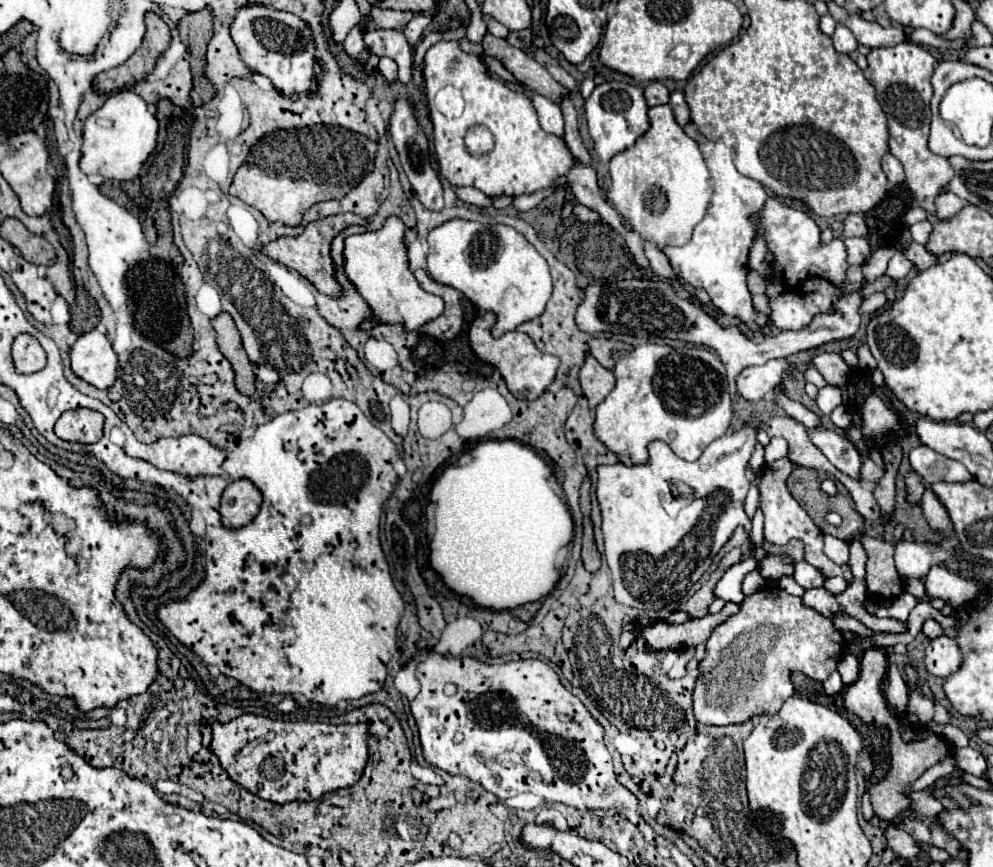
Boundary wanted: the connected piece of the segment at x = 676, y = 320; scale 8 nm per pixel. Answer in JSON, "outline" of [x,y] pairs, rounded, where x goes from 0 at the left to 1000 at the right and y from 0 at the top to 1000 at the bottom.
{"outline":[[[634,321],[634,323],[622,323],[616,328],[596,328],[588,332],[588,344],[580,358],[578,371],[582,371],[582,378],[592,385],[600,383],[614,383],[614,385],[632,385],[632,388],[645,388],[645,390],[679,390],[687,394],[697,394],[705,399],[713,399],[721,404],[725,415],[731,420],[733,438],[739,443],[743,431],[759,420],[769,420],[777,413],[790,413],[794,408],[802,408],[806,404],[816,404],[826,397],[832,397],[836,392],[856,390],[862,385],[866,376],[866,341],[868,334],[854,339],[852,344],[844,346],[844,353],[836,358],[836,362],[822,362],[816,371],[816,376],[810,376],[808,381],[788,381],[779,388],[759,390],[749,385],[743,376],[727,376],[709,360],[707,353],[697,351],[693,344],[685,344],[677,328],[673,323],[647,323],[647,321]]]}

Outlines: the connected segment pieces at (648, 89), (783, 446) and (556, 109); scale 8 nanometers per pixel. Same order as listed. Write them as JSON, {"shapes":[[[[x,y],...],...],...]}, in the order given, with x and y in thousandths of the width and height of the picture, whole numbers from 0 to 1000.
{"shapes":[[[[653,95],[651,99],[647,99],[649,104],[649,113],[653,122],[661,122],[661,120],[671,120],[673,118],[673,101],[667,95]]],[[[777,505],[775,512],[769,517],[769,531],[775,535],[775,533],[779,533],[783,528],[790,528],[792,521],[794,521],[792,507],[790,505]]],[[[536,108],[536,120],[544,134],[544,145],[554,155],[566,157],[568,155],[568,136],[566,136],[564,122],[544,108]]]]}

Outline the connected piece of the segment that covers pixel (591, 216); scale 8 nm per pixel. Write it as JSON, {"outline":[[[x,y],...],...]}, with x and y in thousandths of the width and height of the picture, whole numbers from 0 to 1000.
{"outline":[[[580,235],[580,238],[578,238],[576,249],[578,249],[584,258],[600,258],[600,256],[606,256],[606,254],[604,254],[604,247],[602,247],[600,242],[594,242],[592,238],[586,238],[586,235]]]}

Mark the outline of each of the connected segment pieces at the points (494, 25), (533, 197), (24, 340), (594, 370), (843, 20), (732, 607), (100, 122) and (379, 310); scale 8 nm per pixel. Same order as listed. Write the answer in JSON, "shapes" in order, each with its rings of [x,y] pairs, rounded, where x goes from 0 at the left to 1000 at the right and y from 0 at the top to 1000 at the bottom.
{"shapes":[[[[485,17],[485,22],[489,28],[491,37],[498,43],[509,45],[512,42],[513,35],[494,18]]],[[[546,219],[546,221],[540,221],[540,224],[532,224],[532,226],[520,226],[516,231],[516,238],[522,245],[532,245],[532,242],[540,240],[542,233],[546,233],[546,228],[550,228],[552,224],[556,224],[556,219]]],[[[20,385],[12,397],[12,415],[18,431],[32,431],[44,424],[46,408],[32,388]]],[[[590,411],[590,418],[584,427],[584,445],[592,459],[594,473],[598,473],[614,454],[618,443],[620,443],[618,431],[606,424],[596,411]]],[[[839,1],[833,3],[834,14],[850,30],[854,30],[858,35],[858,39],[862,42],[862,46],[874,55],[884,55],[884,53],[900,53],[904,48],[912,46],[912,37],[908,30],[896,30],[896,32],[888,32],[888,30],[880,30],[878,25],[872,25],[866,18],[856,18],[842,7]]],[[[731,694],[725,708],[711,708],[707,713],[695,713],[689,720],[673,720],[673,717],[659,717],[651,722],[640,722],[638,731],[645,734],[655,750],[685,750],[685,747],[701,747],[709,743],[717,727],[739,710],[745,704],[745,697]]],[[[121,104],[113,108],[103,125],[91,131],[85,141],[83,155],[83,175],[81,175],[81,196],[85,201],[101,201],[109,208],[135,208],[141,201],[143,189],[157,168],[159,138],[149,129],[147,118],[131,106]]],[[[393,249],[383,265],[354,270],[346,277],[346,314],[375,360],[361,374],[363,381],[375,381],[381,374],[405,374],[409,383],[415,383],[429,371],[441,367],[447,358],[445,344],[427,337],[413,314],[409,304],[409,284],[405,279],[405,272],[405,254]]]]}

